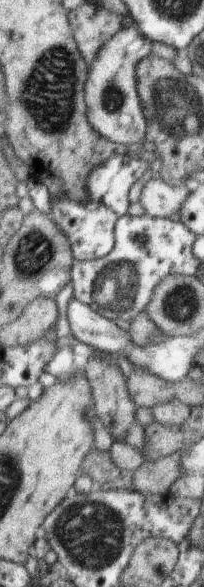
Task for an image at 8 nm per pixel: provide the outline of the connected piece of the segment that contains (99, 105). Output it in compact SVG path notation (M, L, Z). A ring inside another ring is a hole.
M137 23L124 25L109 40L105 40L101 48L97 48L99 52L95 54L93 64L88 67L83 88L86 117L93 130L107 142L125 146L146 138L148 124L137 92L136 70L139 61L152 53L152 46L152 40L144 36Z

